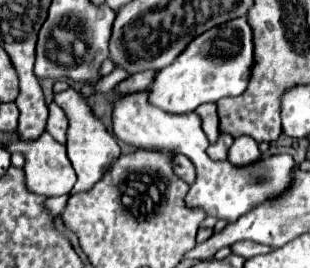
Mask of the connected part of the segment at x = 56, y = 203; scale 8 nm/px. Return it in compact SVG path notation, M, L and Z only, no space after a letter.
M69 194L58 197L49 197L45 202L43 202L43 206L49 210L49 214L57 216L57 214L61 214L61 212L63 212L63 208L65 208L65 204L67 204L69 197Z

